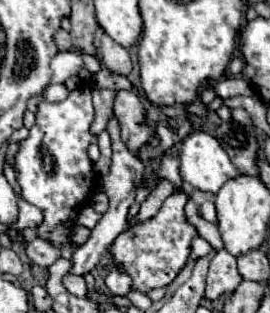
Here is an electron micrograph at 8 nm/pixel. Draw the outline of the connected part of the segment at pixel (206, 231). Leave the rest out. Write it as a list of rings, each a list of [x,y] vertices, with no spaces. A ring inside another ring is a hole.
[[[188,198],[184,210],[186,210],[188,222],[198,230],[198,234],[200,234],[204,240],[208,240],[208,242],[212,244],[212,248],[222,244],[222,240],[220,240],[220,236],[218,236],[218,228],[216,228],[216,224],[210,224],[210,222],[206,222],[206,220],[200,216],[200,212],[196,210],[196,202],[194,202],[192,198]]]

